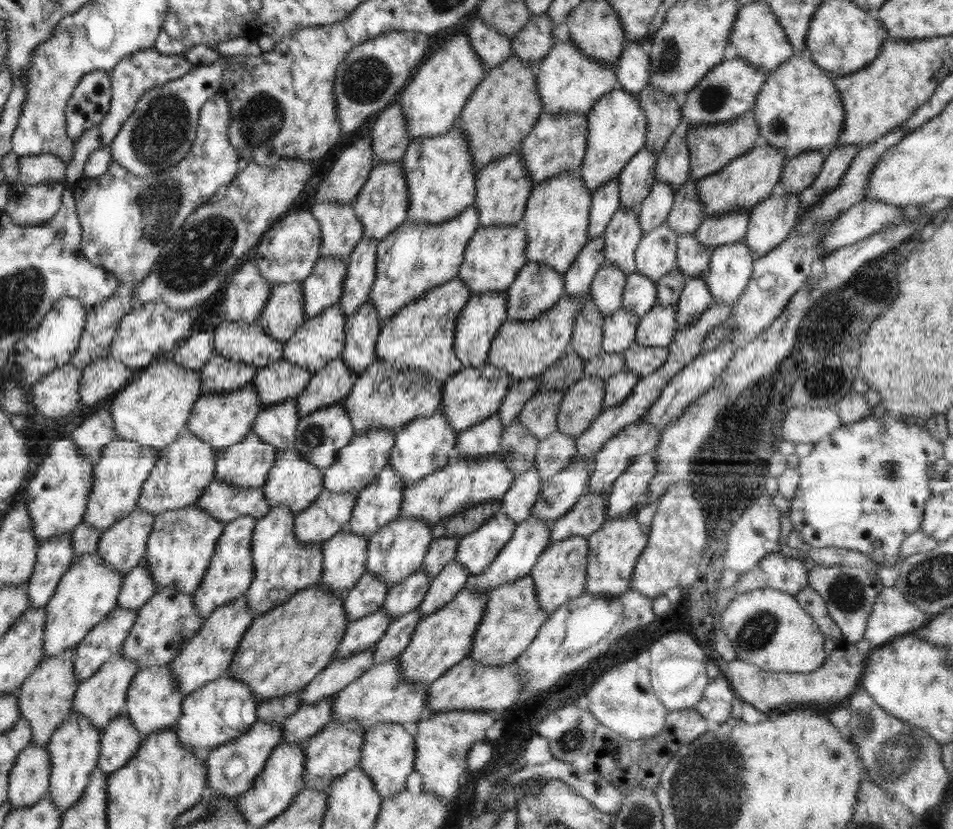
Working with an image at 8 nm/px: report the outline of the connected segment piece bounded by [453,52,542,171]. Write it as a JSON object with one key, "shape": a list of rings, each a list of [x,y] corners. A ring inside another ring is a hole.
{"shape":[[[512,52],[504,62],[486,72],[460,111],[453,126],[467,136],[474,157],[473,165],[478,171],[483,166],[518,151],[521,140],[536,124],[542,110],[542,101],[537,91],[536,66],[534,62],[520,60]]]}

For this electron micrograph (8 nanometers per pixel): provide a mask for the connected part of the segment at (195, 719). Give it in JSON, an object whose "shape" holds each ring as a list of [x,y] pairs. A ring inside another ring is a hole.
{"shape":[[[227,672],[220,676],[220,678],[207,682],[198,690],[185,696],[181,703],[182,710],[180,718],[177,718],[176,724],[172,729],[176,730],[175,733],[177,734],[179,743],[185,746],[185,748],[193,750],[200,760],[205,760],[208,754],[210,754],[211,749],[214,749],[216,746],[222,746],[228,741],[238,738],[259,720],[257,715],[258,702],[255,700],[255,696],[253,696],[249,686],[241,680],[232,678]],[[228,698],[240,698],[242,704],[244,704],[244,710],[248,712],[246,714],[248,718],[244,716],[244,724],[238,730],[232,730],[222,720],[222,710],[224,710]]]}

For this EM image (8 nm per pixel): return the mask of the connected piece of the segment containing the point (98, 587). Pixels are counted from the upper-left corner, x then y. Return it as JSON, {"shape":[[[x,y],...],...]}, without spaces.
{"shape":[[[96,553],[76,557],[69,569],[60,577],[56,592],[45,606],[43,651],[46,656],[56,656],[88,635],[92,627],[101,623],[117,607],[124,574],[108,568]]]}

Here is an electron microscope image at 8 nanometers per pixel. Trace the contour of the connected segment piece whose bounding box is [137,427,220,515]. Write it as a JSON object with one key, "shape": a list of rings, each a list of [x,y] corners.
{"shape":[[[185,427],[171,445],[160,451],[156,464],[148,475],[148,480],[142,486],[142,494],[137,499],[137,506],[144,512],[157,515],[195,503],[200,496],[203,496],[206,486],[212,480],[216,480],[213,474],[219,453],[220,450],[202,442]]]}

